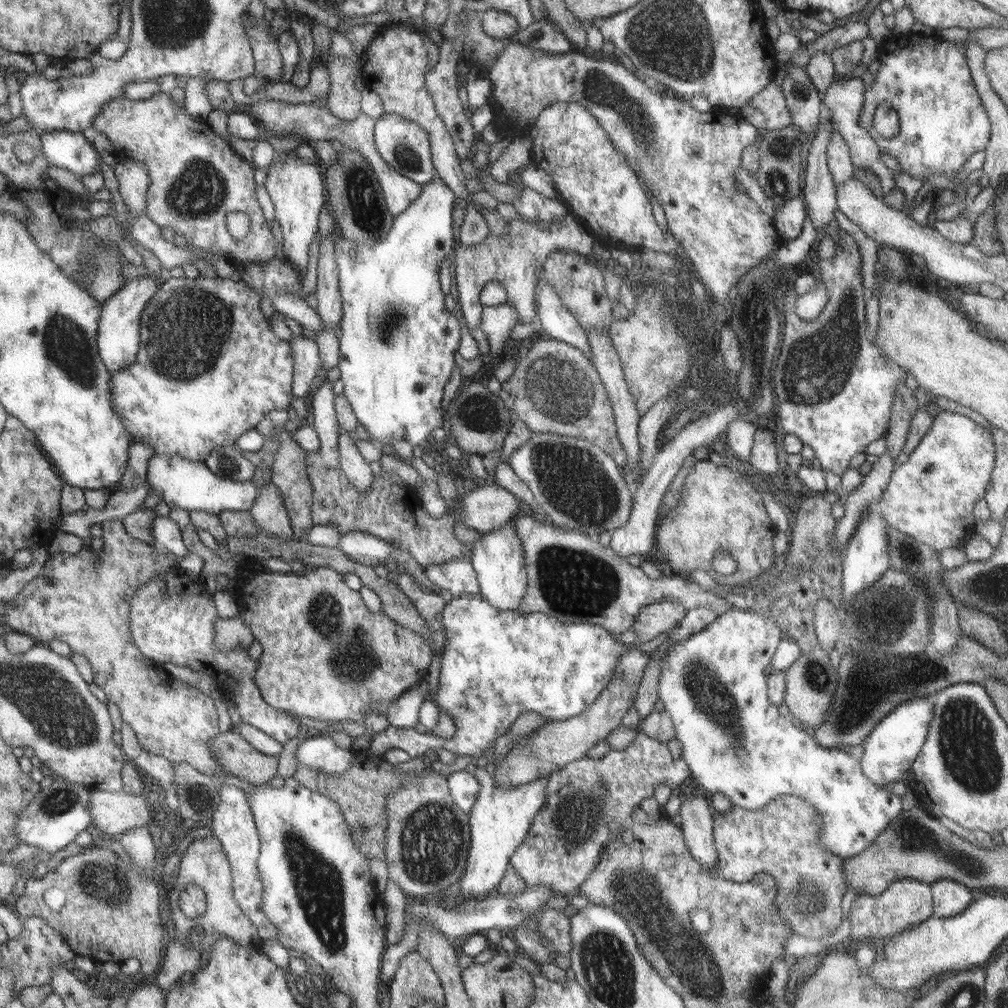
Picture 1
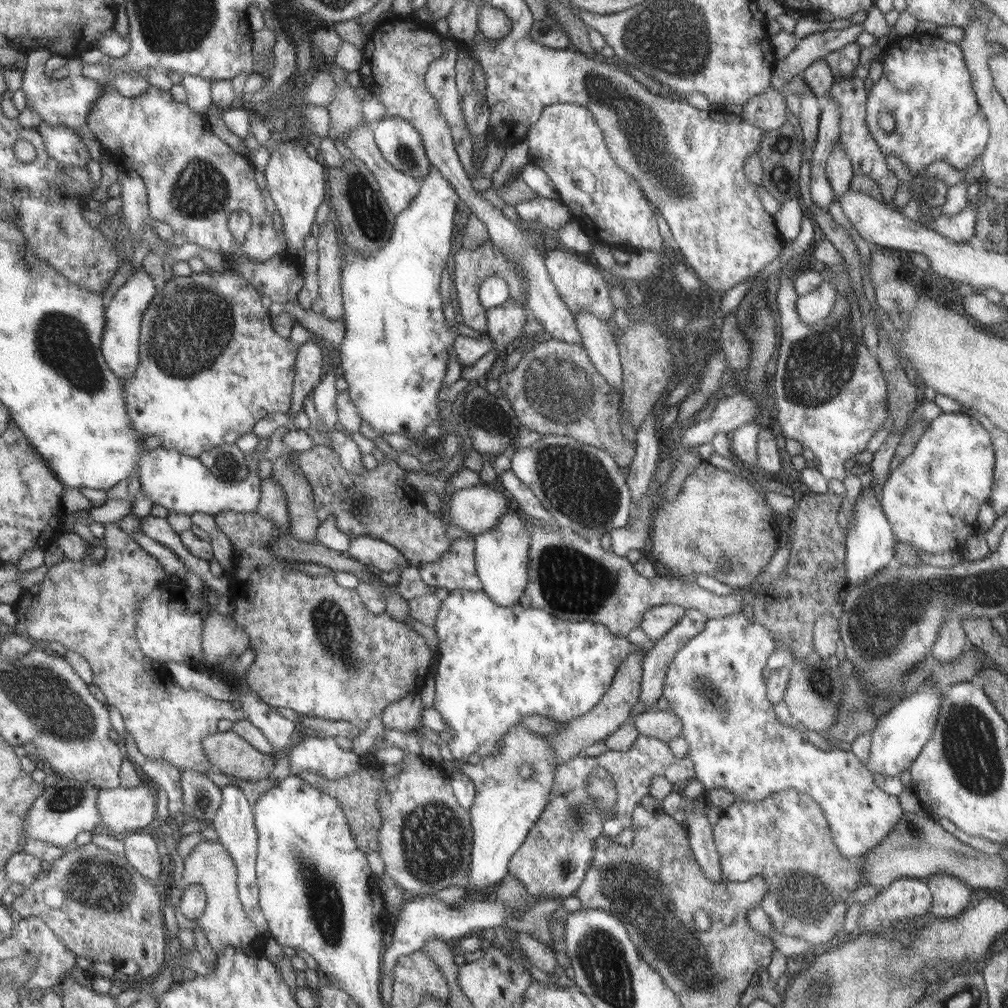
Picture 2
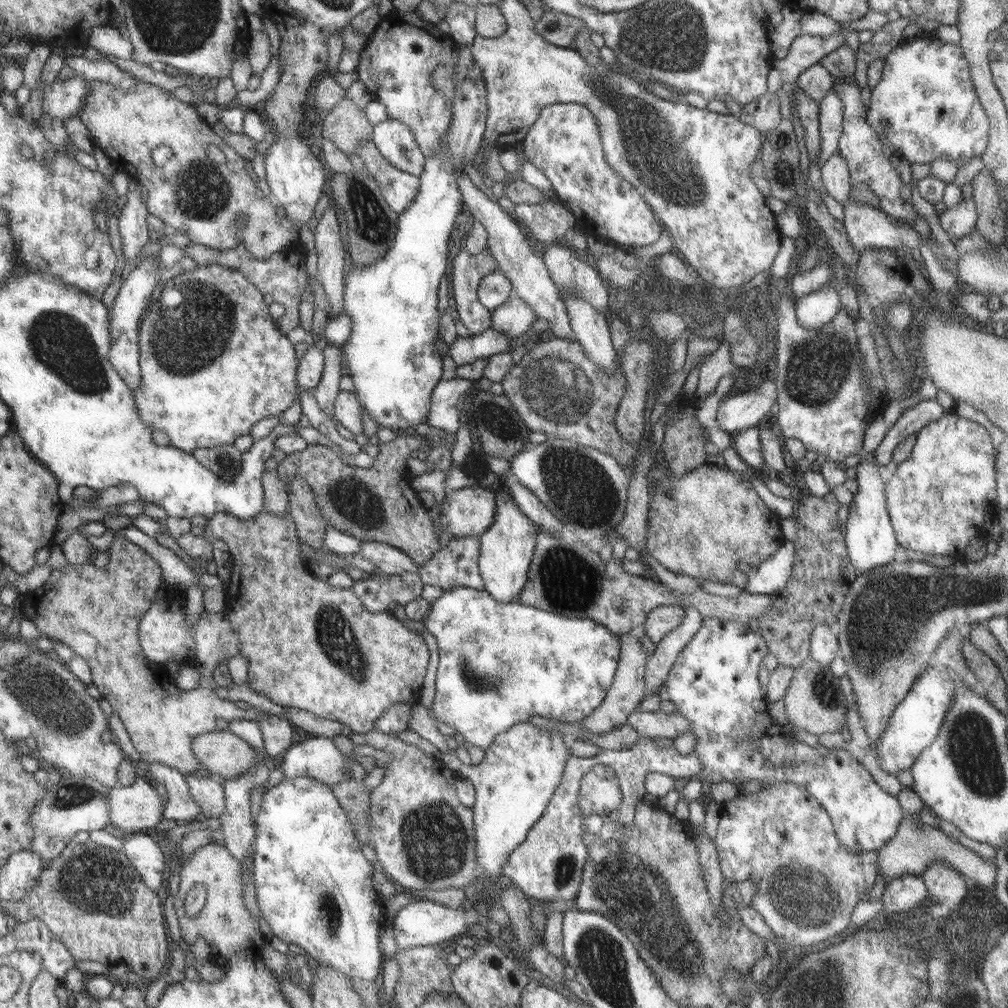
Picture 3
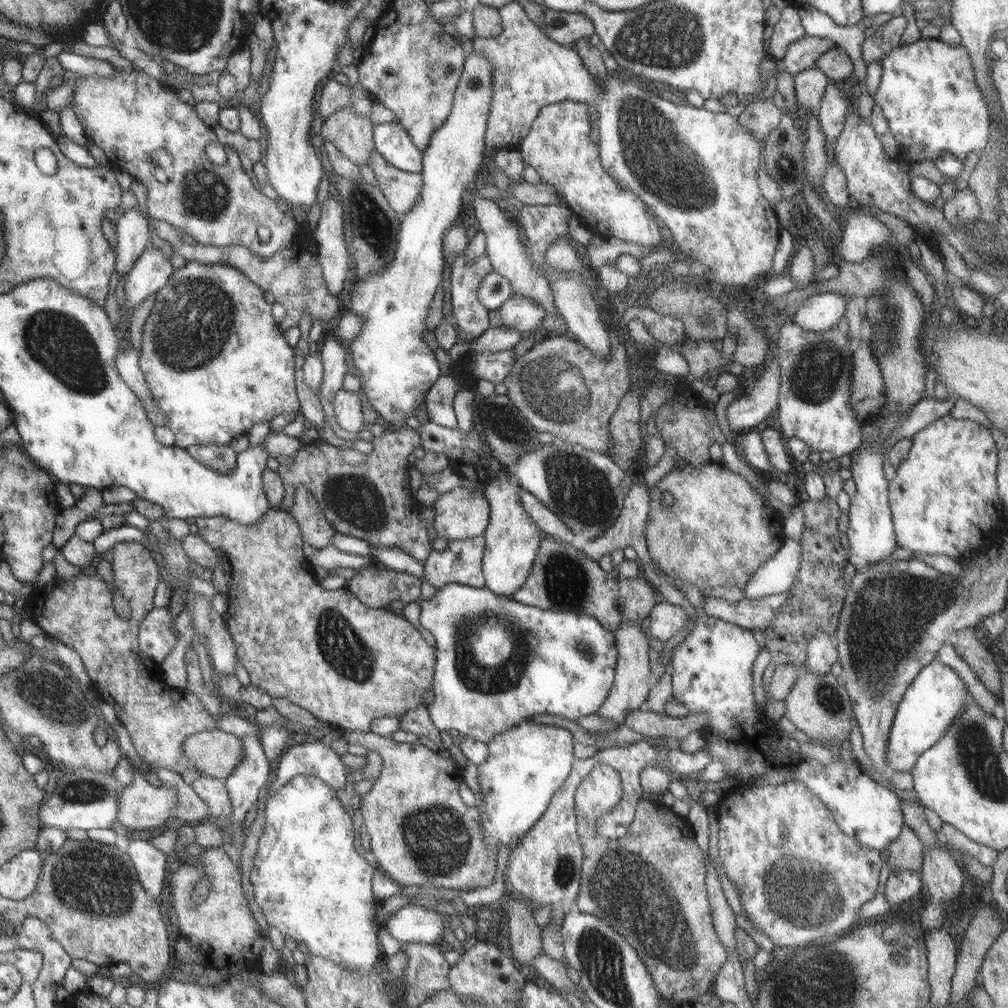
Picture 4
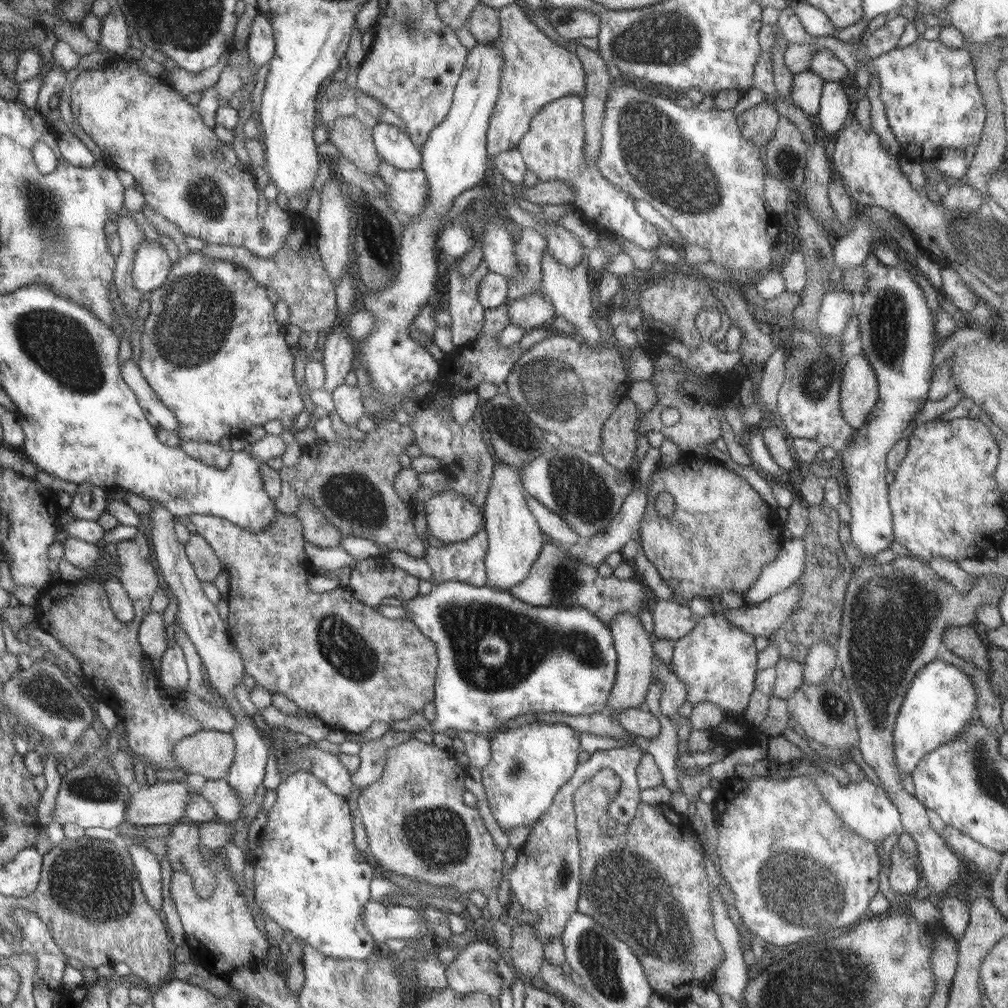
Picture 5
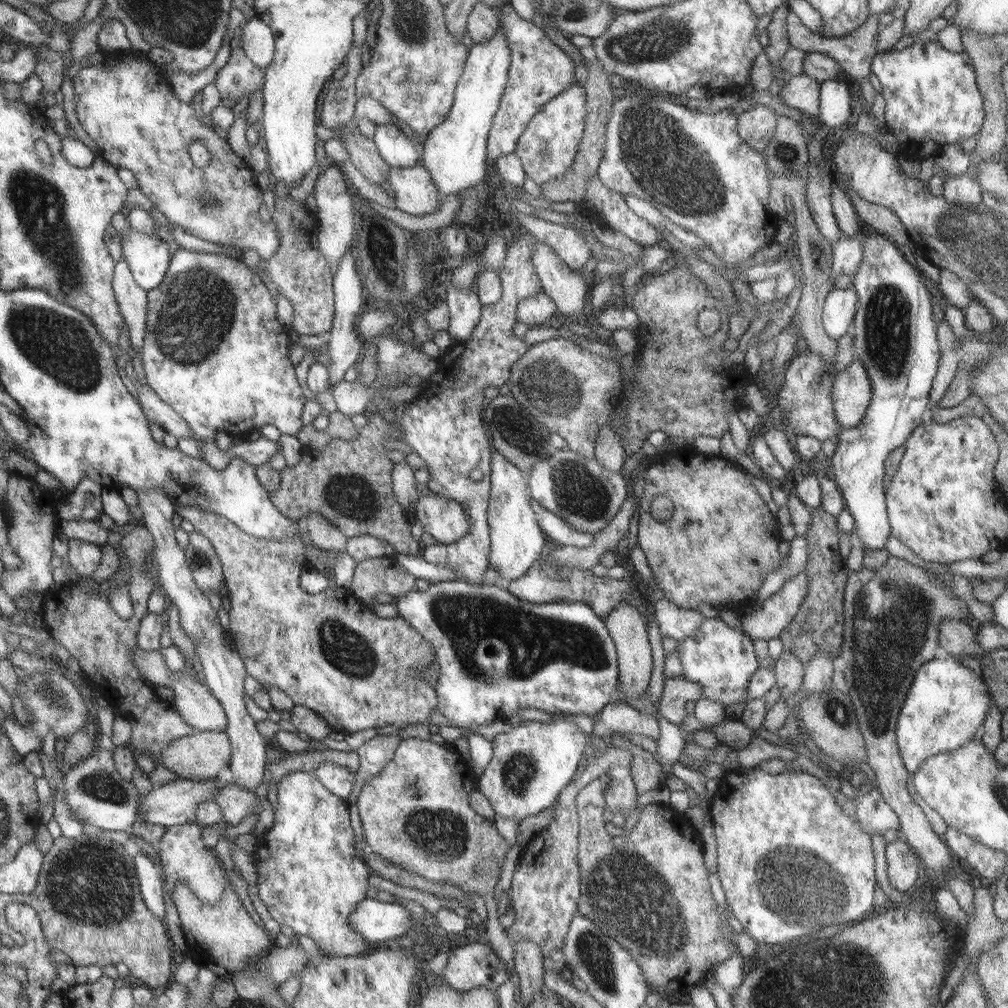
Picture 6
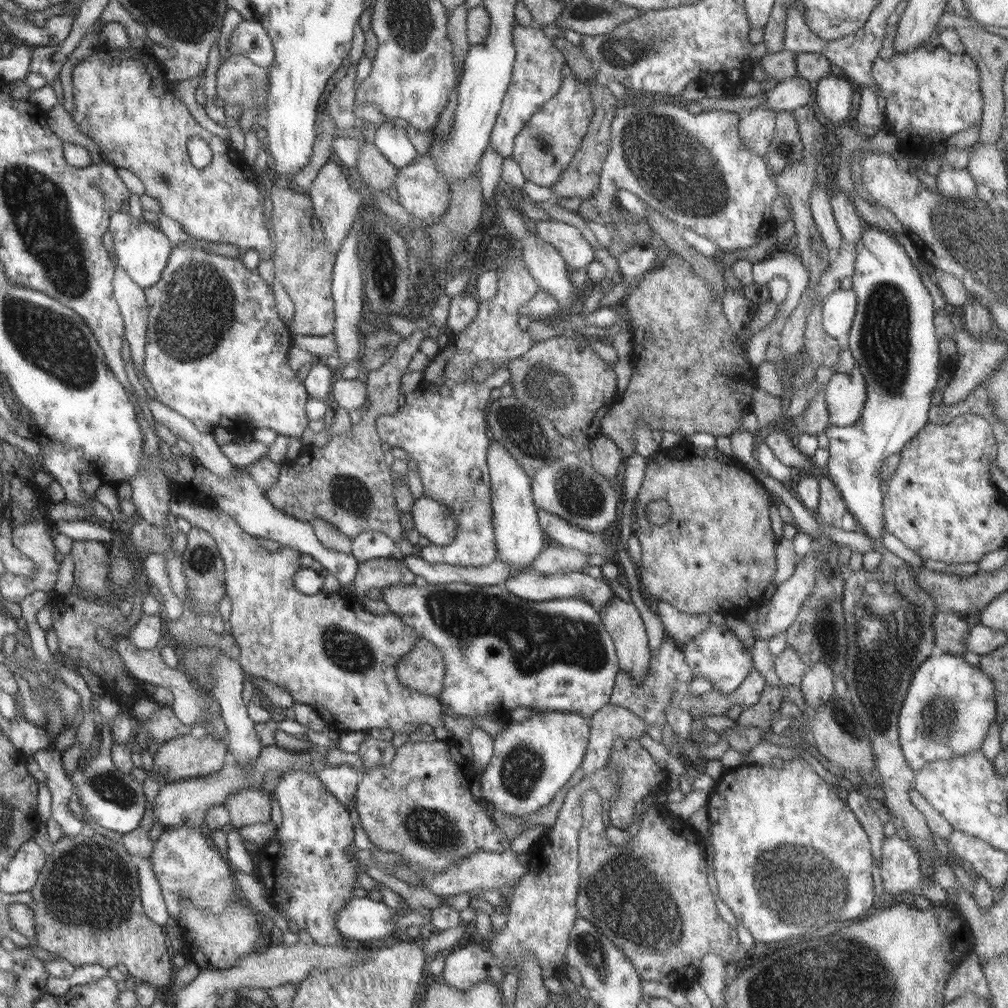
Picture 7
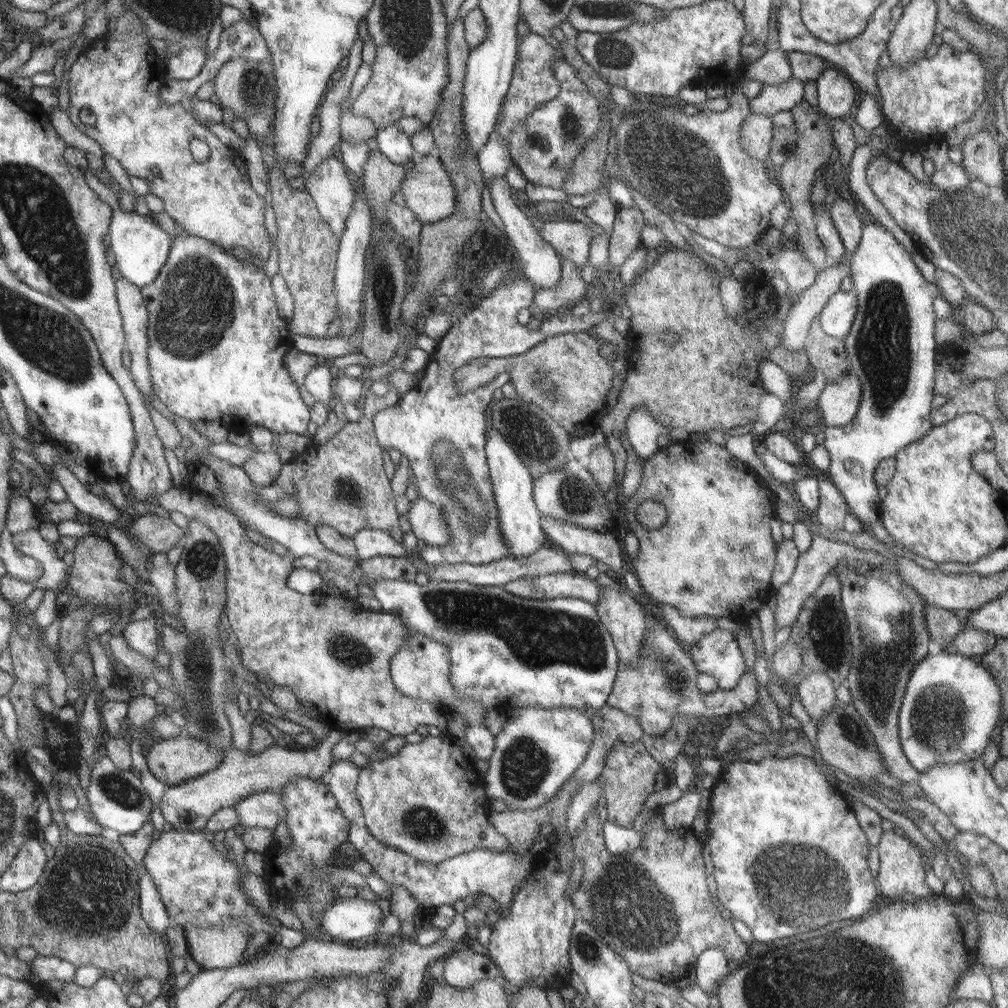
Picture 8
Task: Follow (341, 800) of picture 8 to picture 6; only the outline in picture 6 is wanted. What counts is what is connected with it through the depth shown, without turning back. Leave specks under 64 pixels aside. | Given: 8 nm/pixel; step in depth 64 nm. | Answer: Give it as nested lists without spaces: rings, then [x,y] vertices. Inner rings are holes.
[[[322,763],[314,772],[330,792],[341,798],[354,798],[355,773],[336,763]]]

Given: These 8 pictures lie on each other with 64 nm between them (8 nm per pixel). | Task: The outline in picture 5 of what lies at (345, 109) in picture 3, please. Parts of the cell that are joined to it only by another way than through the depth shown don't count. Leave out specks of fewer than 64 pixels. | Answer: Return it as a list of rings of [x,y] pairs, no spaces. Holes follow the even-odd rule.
[[[342,116],[328,126],[329,139],[338,148],[340,155],[351,160],[358,170],[370,177],[377,174],[381,156],[373,141],[373,131],[353,116]]]

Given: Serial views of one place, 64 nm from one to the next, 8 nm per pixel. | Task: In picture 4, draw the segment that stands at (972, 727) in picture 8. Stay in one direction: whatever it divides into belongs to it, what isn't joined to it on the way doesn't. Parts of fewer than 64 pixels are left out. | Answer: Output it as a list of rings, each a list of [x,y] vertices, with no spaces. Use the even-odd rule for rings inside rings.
[[[937,658],[922,668],[905,692],[904,699],[893,720],[887,744],[887,761],[891,770],[911,772],[923,752],[932,748],[946,735],[959,712],[963,712],[971,694],[962,677]]]

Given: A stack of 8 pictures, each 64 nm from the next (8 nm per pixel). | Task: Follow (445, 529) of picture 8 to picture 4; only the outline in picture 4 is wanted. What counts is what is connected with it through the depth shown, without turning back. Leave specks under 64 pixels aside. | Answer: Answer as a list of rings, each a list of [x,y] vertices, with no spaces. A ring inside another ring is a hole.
[[[463,487],[439,494],[432,528],[448,542],[464,542],[483,534],[489,523],[490,502],[484,492]]]

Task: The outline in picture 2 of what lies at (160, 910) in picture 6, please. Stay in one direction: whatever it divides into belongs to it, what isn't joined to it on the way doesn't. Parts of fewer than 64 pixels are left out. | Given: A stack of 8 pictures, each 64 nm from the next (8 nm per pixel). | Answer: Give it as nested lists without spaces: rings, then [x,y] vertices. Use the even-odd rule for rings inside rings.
[[[144,829],[121,836],[125,844],[127,860],[138,872],[150,882],[158,882],[162,866],[160,865],[160,850],[158,850],[158,835],[146,833]]]

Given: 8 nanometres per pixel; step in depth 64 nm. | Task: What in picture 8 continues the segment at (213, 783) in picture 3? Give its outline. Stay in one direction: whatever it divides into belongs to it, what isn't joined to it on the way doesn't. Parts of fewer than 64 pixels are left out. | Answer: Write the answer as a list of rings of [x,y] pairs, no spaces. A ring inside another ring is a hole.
[[[259,792],[258,794],[251,794],[245,796],[241,802],[234,804],[232,808],[239,814],[240,825],[247,828],[276,828],[281,820],[285,821],[287,810],[283,803],[281,794],[278,792]]]

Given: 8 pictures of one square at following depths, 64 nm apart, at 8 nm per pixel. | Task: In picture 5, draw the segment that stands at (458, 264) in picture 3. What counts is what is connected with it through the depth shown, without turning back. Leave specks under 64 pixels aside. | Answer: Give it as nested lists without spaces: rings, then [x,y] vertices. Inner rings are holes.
[[[485,262],[469,274],[463,276],[459,270],[454,269],[448,278],[448,314],[451,316],[452,324],[449,326],[452,333],[452,340],[457,347],[467,346],[477,339],[485,322],[485,305],[480,301],[480,284],[485,274],[489,271]]]

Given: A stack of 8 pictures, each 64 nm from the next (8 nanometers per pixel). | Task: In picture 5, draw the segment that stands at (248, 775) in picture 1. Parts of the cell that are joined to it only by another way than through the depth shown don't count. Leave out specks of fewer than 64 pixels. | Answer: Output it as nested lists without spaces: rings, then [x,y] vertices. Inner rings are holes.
[[[202,729],[192,736],[178,741],[173,748],[176,768],[187,774],[201,774],[207,780],[219,780],[233,766],[236,756],[236,740],[231,733]]]

